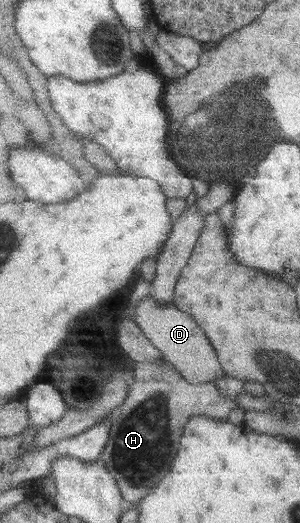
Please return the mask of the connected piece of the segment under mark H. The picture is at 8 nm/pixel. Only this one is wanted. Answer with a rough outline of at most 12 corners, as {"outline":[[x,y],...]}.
{"outline":[[170,362],[133,379],[100,459],[137,507],[170,471],[195,414],[240,407]]}

